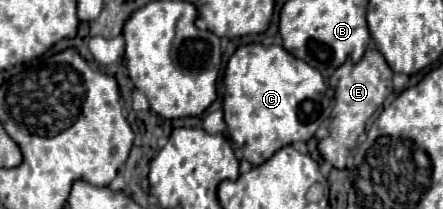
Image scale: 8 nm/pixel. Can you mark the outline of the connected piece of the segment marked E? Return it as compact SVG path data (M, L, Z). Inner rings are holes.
M373 46L365 52L365 56L357 64L345 62L331 74L329 84L335 90L335 106L329 122L329 136L319 142L319 152L335 168L345 168L347 156L357 144L357 136L365 130L367 120L389 96L389 78L393 78L393 70L389 70L389 64L381 56L381 52L375 50Z

